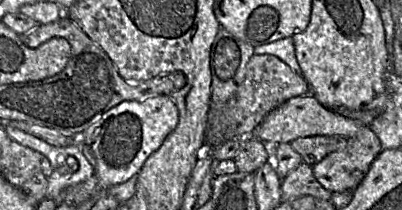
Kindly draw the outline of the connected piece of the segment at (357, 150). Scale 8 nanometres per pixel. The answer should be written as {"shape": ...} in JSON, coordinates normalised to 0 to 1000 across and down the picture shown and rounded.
{"shape":[[[903,595],[853,710],[826,724],[776,790],[789,862],[826,919],[881,910],[950,719],[920,595]]]}

